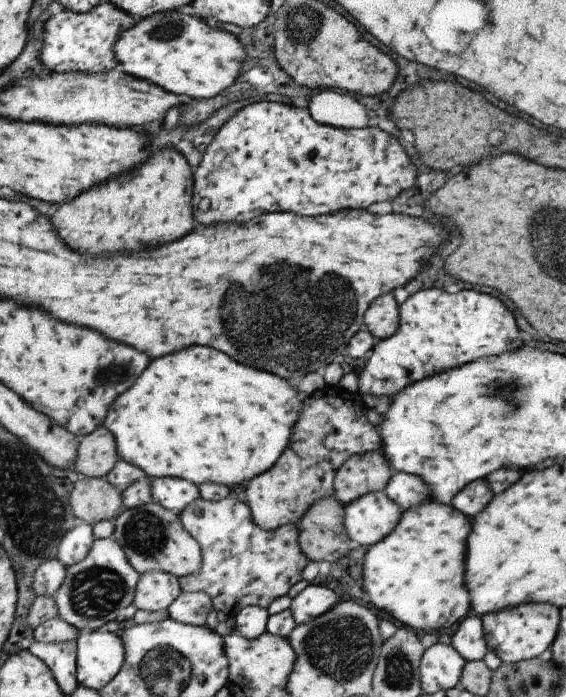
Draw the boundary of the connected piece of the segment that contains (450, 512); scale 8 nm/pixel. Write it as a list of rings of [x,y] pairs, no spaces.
[[[429,500],[419,505],[410,507],[402,512],[399,516],[399,521],[397,525],[389,532],[386,536],[383,536],[377,543],[369,546],[368,550],[364,553],[363,559],[360,562],[360,584],[362,585],[363,593],[367,594],[367,600],[371,603],[371,606],[379,612],[385,612],[385,614],[390,614],[391,618],[395,622],[399,622],[401,626],[408,626],[409,629],[413,630],[423,630],[428,634],[435,632],[435,630],[445,630],[445,628],[451,628],[455,622],[460,622],[462,619],[465,619],[470,614],[469,600],[467,598],[467,592],[463,588],[463,540],[469,532],[469,524],[467,520],[455,512],[453,508],[449,505],[429,502]]]

